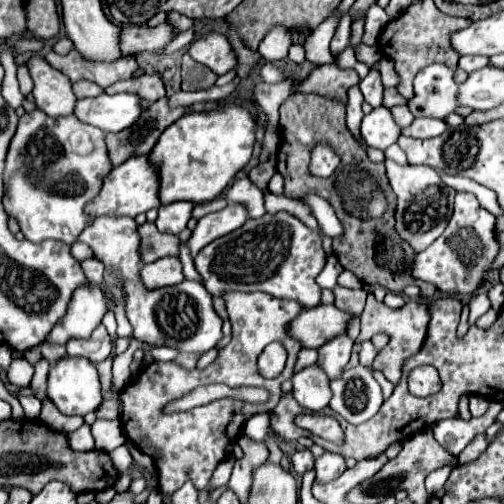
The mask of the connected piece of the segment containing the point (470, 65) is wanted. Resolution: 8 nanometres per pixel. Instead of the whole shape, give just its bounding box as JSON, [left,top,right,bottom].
[458,57,488,73]

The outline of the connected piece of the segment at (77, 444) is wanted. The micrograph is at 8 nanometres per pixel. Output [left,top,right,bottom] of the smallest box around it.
[66,423,94,451]

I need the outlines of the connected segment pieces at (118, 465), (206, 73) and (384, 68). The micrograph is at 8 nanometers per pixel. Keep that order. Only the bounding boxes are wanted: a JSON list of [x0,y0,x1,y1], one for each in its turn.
[[109,445,133,471],[182,53,216,91],[380,57,398,85]]

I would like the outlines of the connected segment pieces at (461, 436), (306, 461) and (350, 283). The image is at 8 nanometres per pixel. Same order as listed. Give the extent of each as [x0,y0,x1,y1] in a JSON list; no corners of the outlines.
[[434,401,502,457],[290,449,314,475],[338,271,362,289]]

